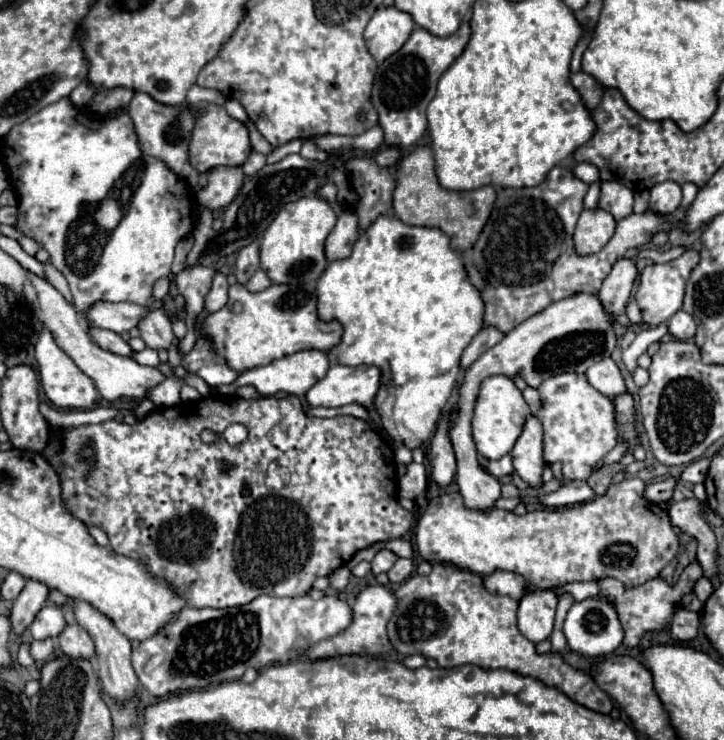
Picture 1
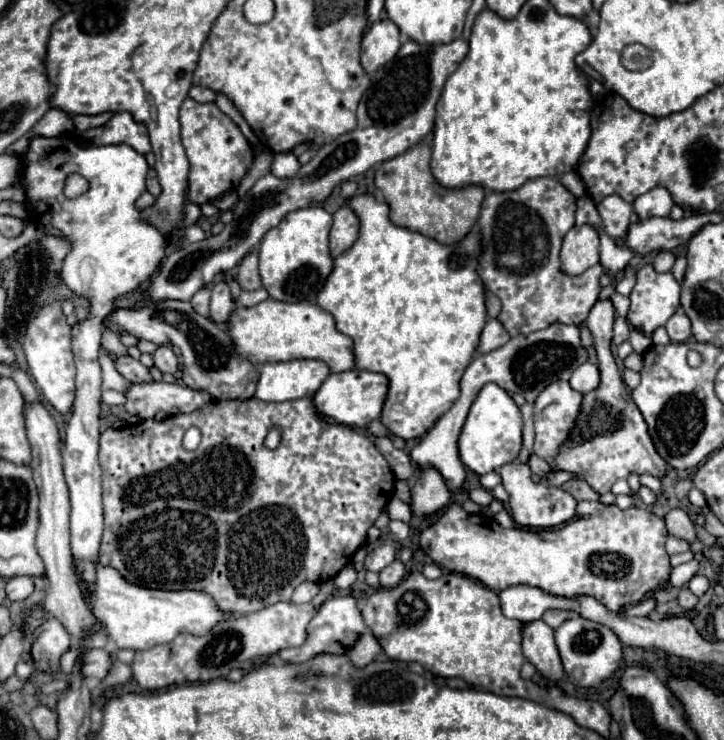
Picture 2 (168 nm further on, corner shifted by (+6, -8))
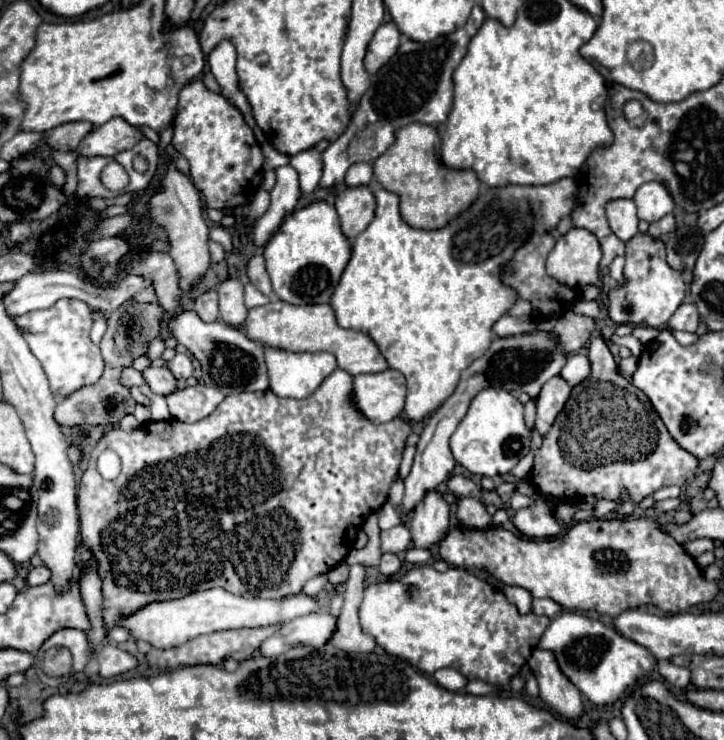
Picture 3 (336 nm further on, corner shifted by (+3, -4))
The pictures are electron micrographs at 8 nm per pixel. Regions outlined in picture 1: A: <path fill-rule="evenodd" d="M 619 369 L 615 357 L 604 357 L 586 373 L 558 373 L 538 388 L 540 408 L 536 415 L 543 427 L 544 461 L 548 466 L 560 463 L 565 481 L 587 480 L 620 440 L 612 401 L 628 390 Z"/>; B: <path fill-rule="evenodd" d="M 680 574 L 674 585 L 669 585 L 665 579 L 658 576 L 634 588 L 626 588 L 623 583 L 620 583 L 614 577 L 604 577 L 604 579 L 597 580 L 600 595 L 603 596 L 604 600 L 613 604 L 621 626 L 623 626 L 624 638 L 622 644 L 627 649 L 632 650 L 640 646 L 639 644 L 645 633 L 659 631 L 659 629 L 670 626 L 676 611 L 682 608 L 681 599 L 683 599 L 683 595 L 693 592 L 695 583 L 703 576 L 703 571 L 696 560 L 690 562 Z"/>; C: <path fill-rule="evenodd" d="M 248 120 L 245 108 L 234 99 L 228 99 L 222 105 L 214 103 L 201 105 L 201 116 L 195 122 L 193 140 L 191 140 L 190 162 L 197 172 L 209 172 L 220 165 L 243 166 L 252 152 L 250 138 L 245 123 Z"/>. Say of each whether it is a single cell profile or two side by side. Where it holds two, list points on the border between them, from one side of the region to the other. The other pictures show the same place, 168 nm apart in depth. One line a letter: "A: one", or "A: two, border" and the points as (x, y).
A: two, border (585, 373), (584, 375), (588, 382), (611, 401)
B: one
C: two, border (224, 105), (224, 109), (230, 116), (244, 124)

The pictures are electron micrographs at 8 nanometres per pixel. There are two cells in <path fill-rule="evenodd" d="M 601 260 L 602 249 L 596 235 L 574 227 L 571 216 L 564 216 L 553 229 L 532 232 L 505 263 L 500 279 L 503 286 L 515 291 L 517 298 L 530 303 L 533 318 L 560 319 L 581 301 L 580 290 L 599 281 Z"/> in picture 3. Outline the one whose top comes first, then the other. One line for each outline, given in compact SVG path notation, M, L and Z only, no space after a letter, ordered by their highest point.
M564 216L553 229L540 233L532 232L501 270L500 279L503 286L510 287L510 290L515 291L517 298L530 303L533 318L560 319L562 315L569 314L569 311L577 306L578 301L581 301L581 292L578 288L559 283L554 278L550 278L546 271L548 254L556 241L572 228L574 224L571 216Z
M574 227L556 241L548 254L546 271L559 283L582 290L599 281L601 260L602 249L596 235Z

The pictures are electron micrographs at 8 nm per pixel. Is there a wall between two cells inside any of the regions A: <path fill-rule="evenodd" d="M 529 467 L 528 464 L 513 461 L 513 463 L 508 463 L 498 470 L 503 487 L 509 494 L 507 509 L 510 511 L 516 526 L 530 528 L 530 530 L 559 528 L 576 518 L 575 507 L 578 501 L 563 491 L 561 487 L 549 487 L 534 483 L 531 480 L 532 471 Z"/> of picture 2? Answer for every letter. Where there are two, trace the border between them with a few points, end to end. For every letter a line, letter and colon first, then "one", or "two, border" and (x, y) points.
A: one

